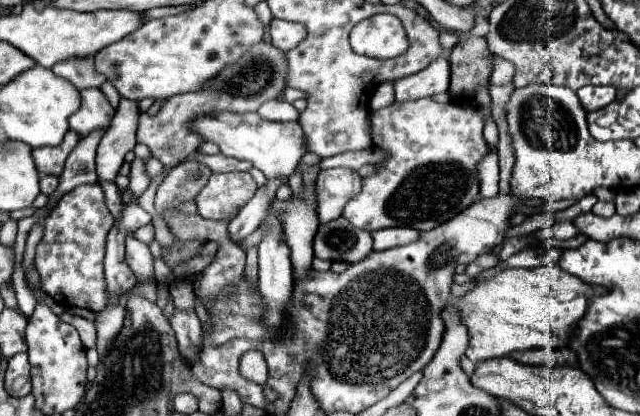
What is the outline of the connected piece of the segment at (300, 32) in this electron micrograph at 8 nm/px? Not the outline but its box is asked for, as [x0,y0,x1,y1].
[267,18,305,52]

